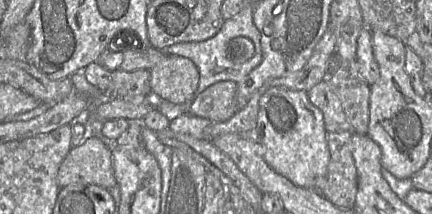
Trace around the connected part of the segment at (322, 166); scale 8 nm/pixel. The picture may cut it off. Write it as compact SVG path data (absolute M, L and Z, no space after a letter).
M282 87L267 89L259 100L257 128L265 147L264 159L277 173L295 185L322 192L325 187L330 152L323 113L302 90Z

